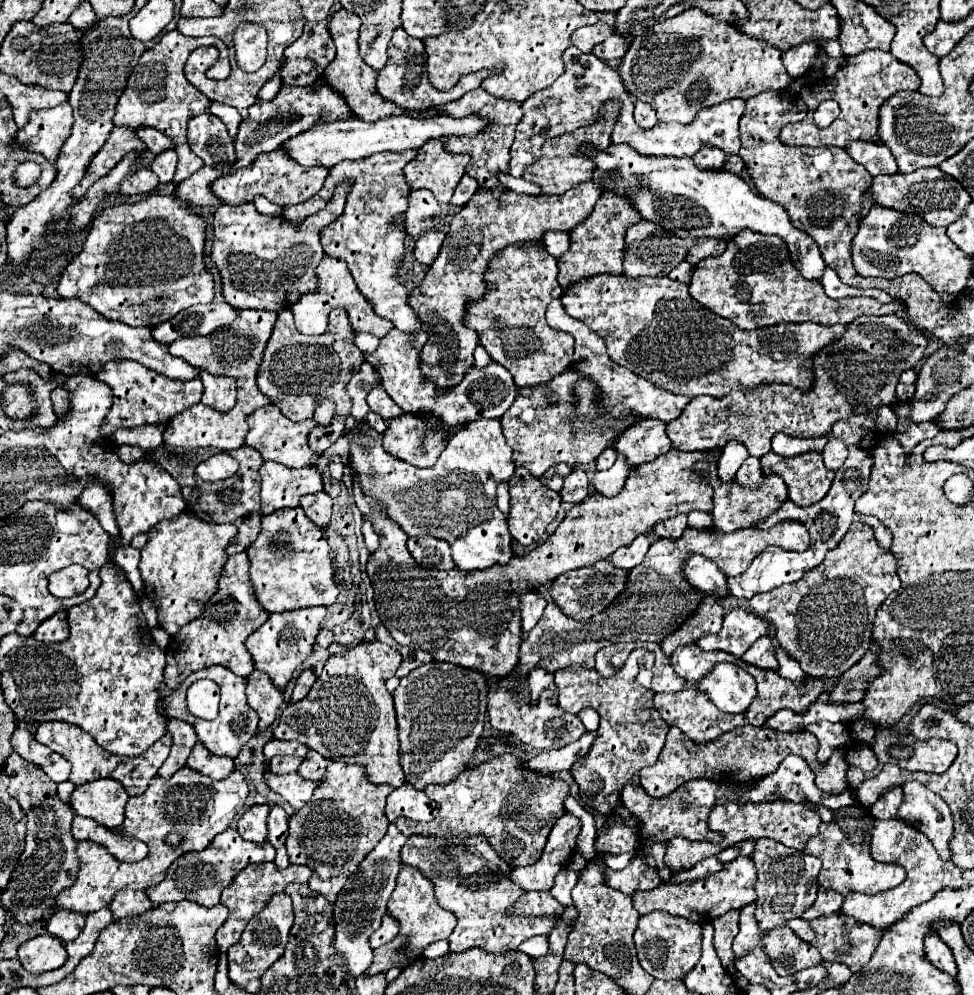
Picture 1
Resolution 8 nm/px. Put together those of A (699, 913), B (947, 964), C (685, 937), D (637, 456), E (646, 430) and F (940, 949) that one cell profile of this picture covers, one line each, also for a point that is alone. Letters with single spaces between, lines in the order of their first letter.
A
B F
C
D E

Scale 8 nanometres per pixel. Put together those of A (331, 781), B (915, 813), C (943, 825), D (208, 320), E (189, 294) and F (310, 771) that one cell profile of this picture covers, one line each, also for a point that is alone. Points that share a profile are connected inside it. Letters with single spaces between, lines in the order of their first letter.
A
B C
D
E
F

